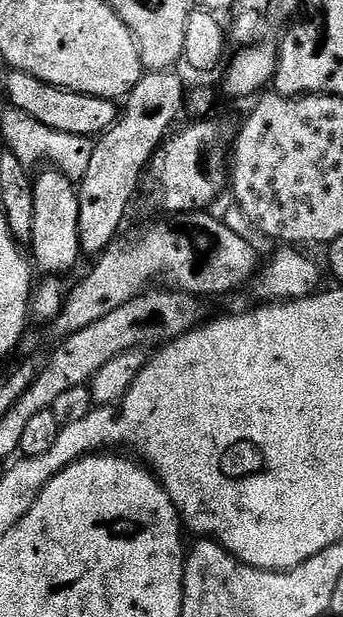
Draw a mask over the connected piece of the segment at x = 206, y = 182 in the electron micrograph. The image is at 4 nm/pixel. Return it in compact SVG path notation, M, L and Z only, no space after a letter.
M200 118L197 124L189 128L173 131L160 145L160 149L152 156L152 163L146 169L146 184L152 191L152 200L161 208L164 214L179 214L181 212L199 212L211 209L212 203L220 196L220 191L230 184L230 172L226 165L230 160L230 132L224 124L219 124L212 118Z

